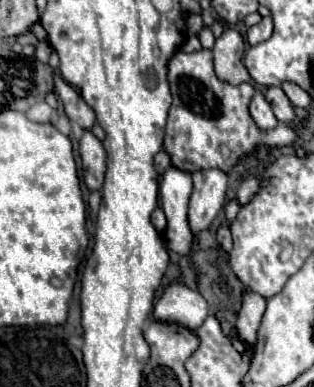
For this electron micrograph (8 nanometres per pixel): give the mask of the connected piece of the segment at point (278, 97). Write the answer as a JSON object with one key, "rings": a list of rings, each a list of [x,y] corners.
{"rings":[[[269,87],[267,93],[265,93],[265,97],[271,103],[273,113],[275,113],[275,117],[279,121],[283,121],[283,123],[293,123],[295,121],[295,107],[287,99],[287,95],[283,93],[281,87]]]}

